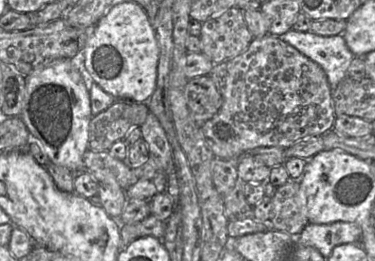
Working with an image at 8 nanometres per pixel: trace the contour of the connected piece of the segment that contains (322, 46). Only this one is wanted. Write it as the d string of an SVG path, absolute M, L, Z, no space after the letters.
M290 29L278 37L323 69L331 91L347 76L354 55L342 35L321 36L311 31L298 32Z

